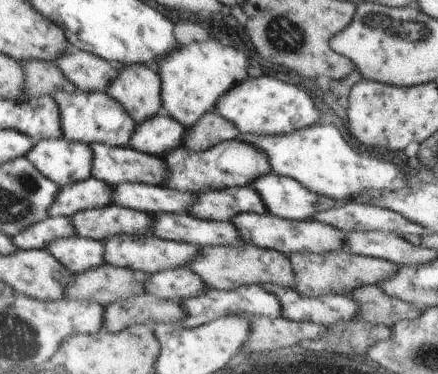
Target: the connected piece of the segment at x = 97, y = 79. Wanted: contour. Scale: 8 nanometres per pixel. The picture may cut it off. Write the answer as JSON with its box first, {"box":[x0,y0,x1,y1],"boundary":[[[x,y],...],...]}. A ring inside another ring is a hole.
{"box":[54,49,121,93],"boundary":[[[78,49],[66,50],[54,62],[67,75],[68,81],[80,91],[88,93],[106,93],[121,70],[115,62],[111,63],[96,54]]]}

